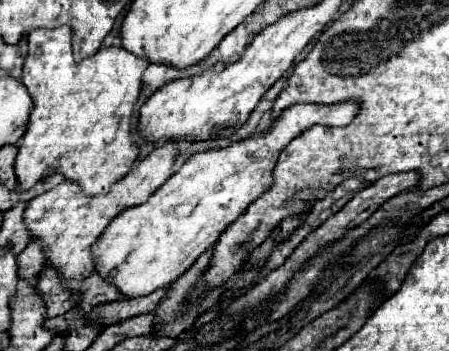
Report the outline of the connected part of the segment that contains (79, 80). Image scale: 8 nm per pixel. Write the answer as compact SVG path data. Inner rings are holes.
M68 26L58 30L34 30L28 36L28 56L22 70L22 84L26 86L34 110L22 140L18 142L16 178L22 190L30 190L40 178L48 174L62 174L66 180L76 182L88 196L108 194L116 180L124 178L138 156L136 144L132 144L132 108L140 94L140 76L146 70L148 60L138 58L124 48L104 48L94 56L76 62L72 54L72 32Z

